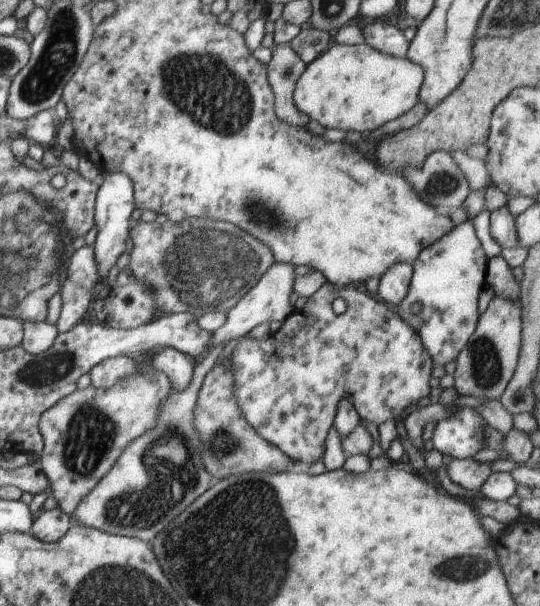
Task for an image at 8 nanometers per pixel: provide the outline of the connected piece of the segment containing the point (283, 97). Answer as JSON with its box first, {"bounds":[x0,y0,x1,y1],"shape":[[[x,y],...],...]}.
{"bounds":[267,43,310,128],"shape":[[[289,43],[272,48],[271,61],[267,65],[268,82],[274,93],[274,110],[281,122],[305,128],[310,117],[303,113],[294,102],[294,89],[298,77],[307,64],[291,48]]]}

